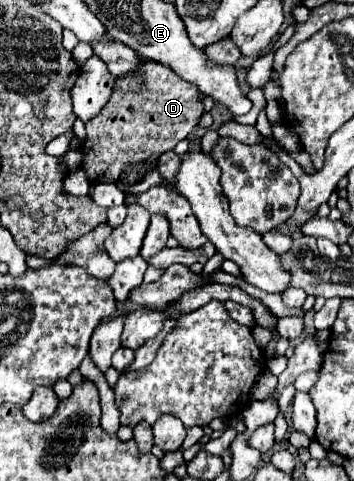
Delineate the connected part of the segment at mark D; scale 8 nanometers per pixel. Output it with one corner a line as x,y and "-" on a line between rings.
144,61
140,67
146,85
140,85
134,77
116,79
106,107
98,117
86,123
88,137
82,147
84,161
80,167
88,173
92,183
116,183
128,165
174,149
200,121
200,91
192,83
182,81
170,67
156,61

